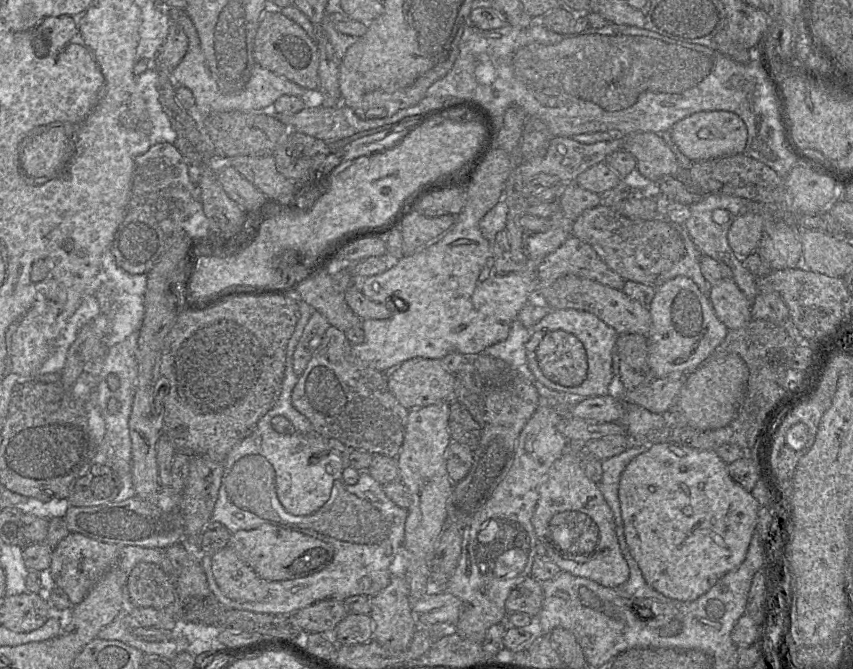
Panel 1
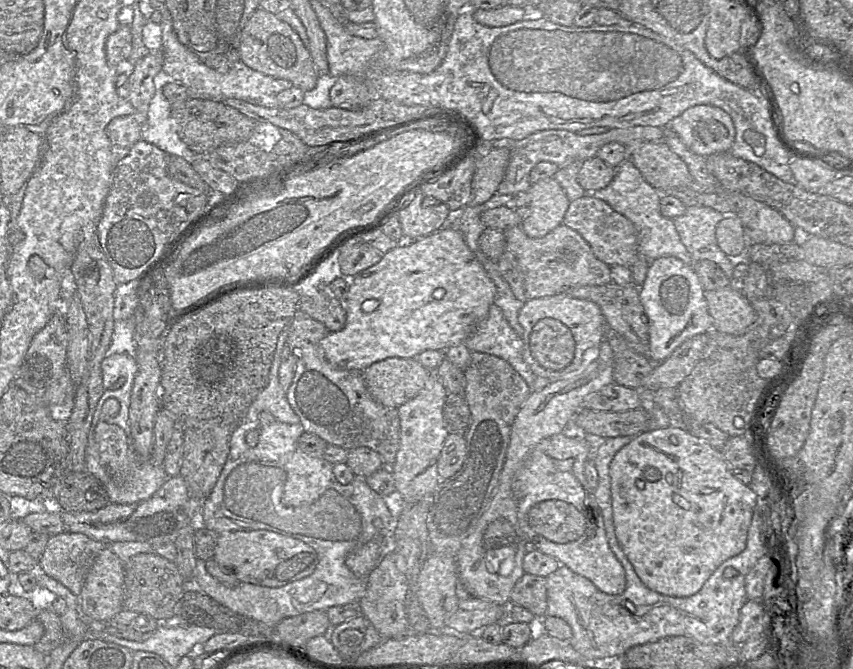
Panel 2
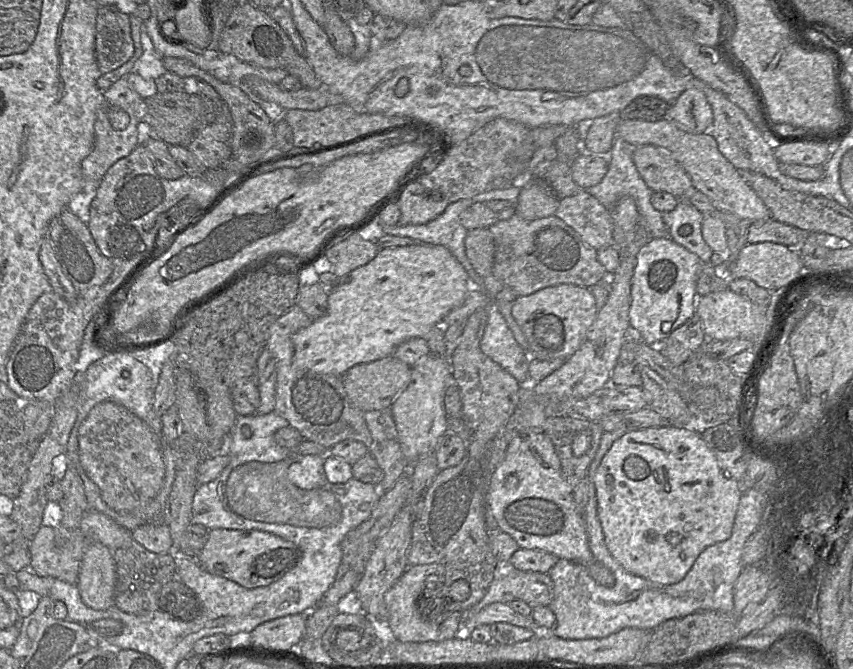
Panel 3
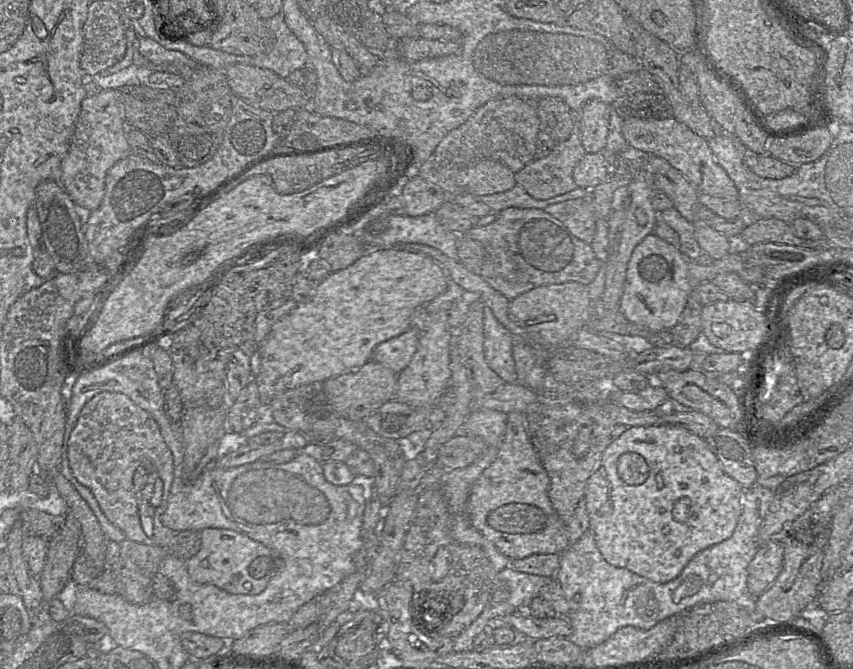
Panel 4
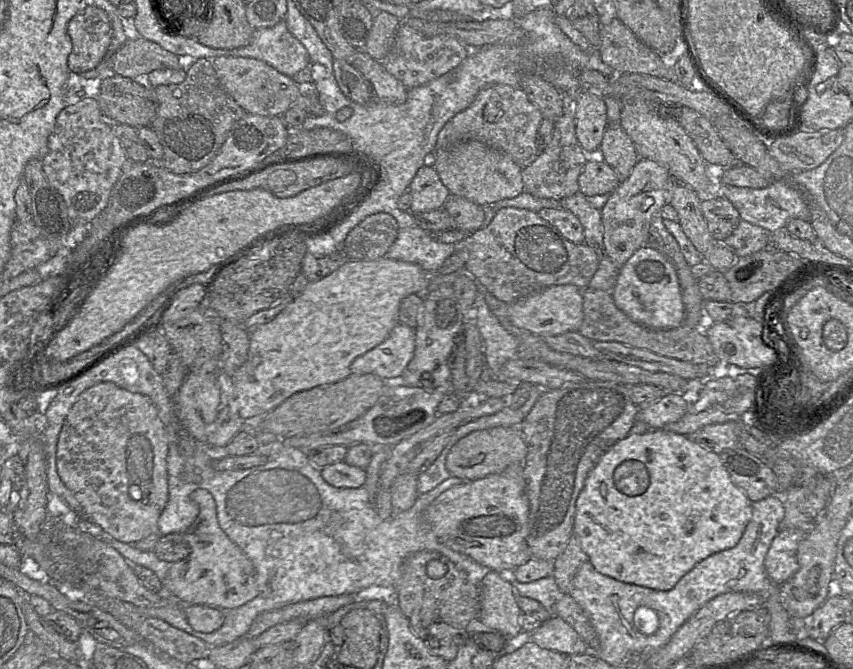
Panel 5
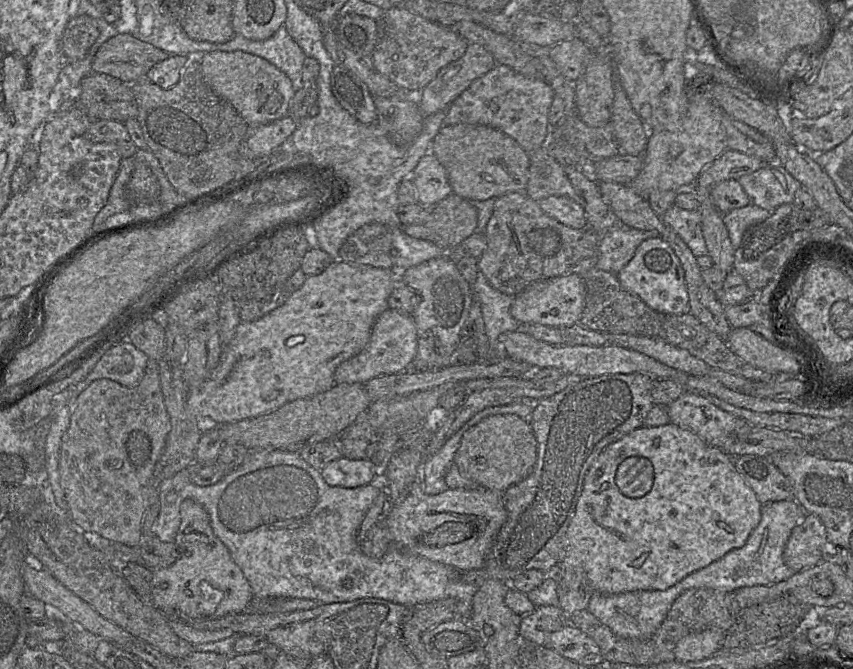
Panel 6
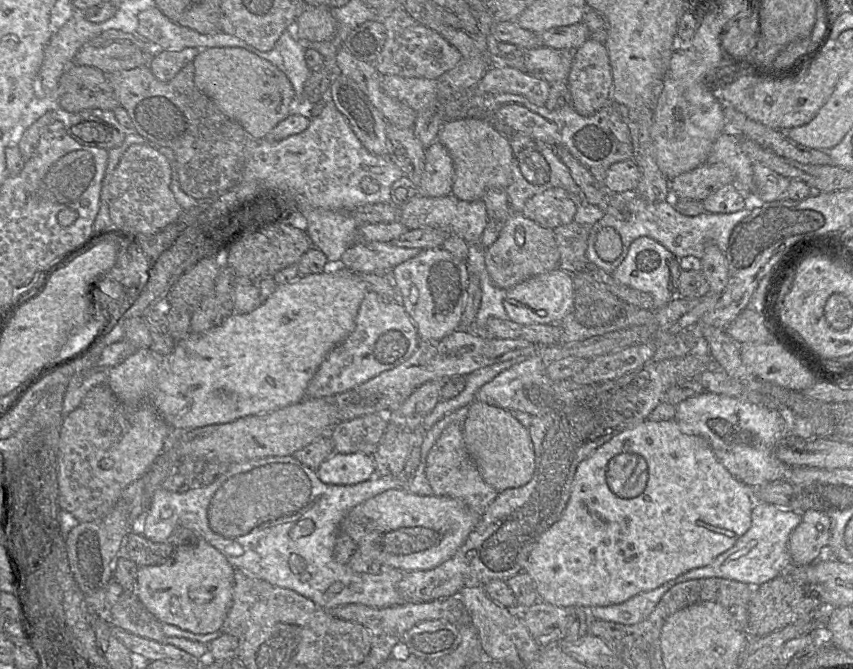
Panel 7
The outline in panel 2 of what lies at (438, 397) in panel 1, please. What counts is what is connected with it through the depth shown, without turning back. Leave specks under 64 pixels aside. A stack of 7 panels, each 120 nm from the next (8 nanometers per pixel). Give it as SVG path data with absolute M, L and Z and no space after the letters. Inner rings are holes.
M398 357L373 363L362 371L372 398L392 408L416 397L432 373L414 358Z

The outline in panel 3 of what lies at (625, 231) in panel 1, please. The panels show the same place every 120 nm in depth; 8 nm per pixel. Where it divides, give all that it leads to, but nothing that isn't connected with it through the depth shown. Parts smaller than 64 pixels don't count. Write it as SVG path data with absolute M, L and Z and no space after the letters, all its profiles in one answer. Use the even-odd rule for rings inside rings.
M583 191L576 195L560 199L554 216L572 228L583 242L595 250L614 246L614 224L611 212L592 195Z

